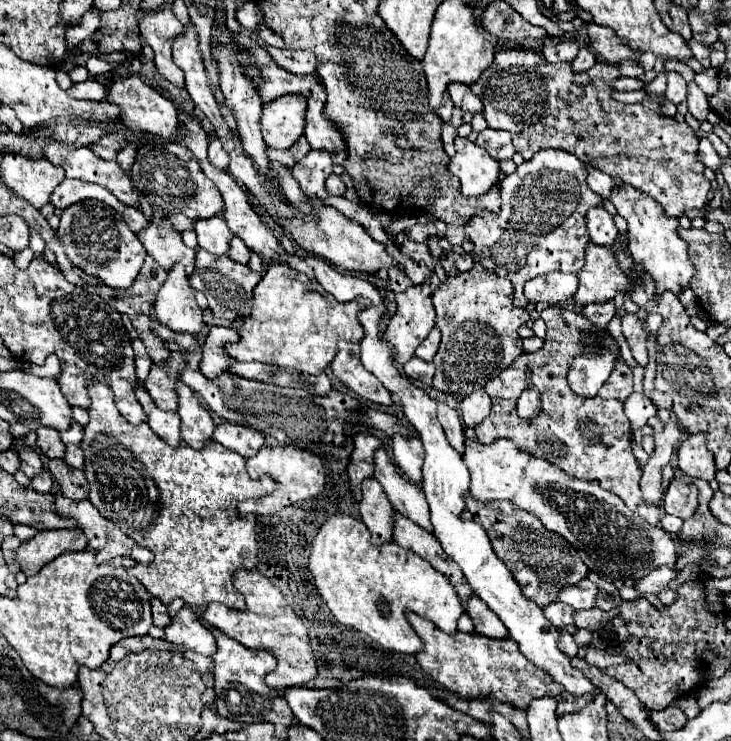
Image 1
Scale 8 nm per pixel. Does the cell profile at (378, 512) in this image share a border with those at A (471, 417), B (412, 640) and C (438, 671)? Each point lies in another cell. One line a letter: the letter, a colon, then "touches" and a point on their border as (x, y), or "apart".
A: apart
B: touches (369, 535)
C: apart

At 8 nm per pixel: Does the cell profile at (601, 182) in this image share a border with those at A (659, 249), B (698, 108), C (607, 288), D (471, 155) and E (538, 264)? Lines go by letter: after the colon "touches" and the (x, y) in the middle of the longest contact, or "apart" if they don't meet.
A: touches (612, 190)
B: apart
C: apart
D: apart
E: touches (588, 184)

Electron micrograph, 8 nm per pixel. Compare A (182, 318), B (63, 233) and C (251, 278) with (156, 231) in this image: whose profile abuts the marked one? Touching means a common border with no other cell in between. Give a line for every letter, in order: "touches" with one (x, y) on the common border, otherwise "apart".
A: touches (183, 268)
B: touches (142, 245)
C: touches (195, 263)

